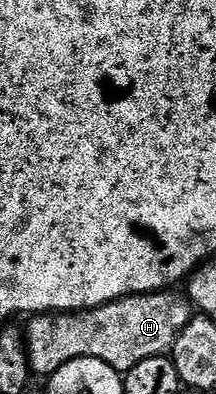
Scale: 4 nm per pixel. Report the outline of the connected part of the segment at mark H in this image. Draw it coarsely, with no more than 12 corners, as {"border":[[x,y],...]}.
{"border":[[184,293],[32,315],[32,373],[80,358],[127,372],[168,355],[191,317]]}

